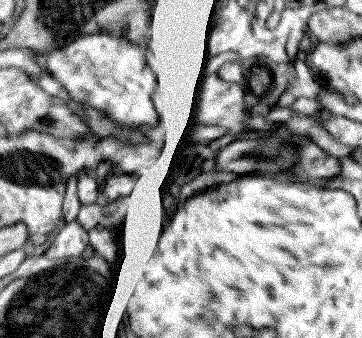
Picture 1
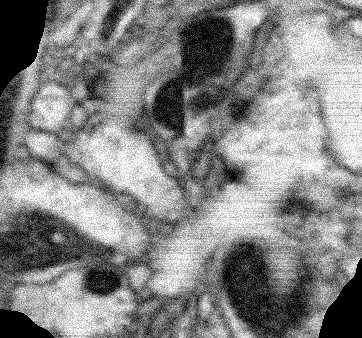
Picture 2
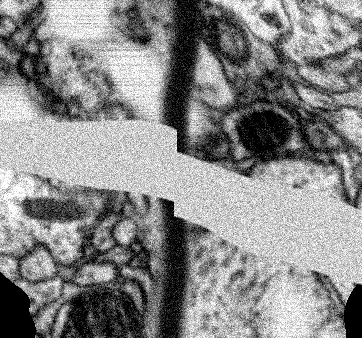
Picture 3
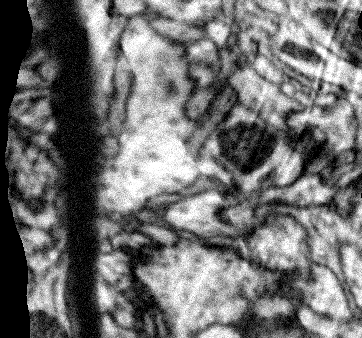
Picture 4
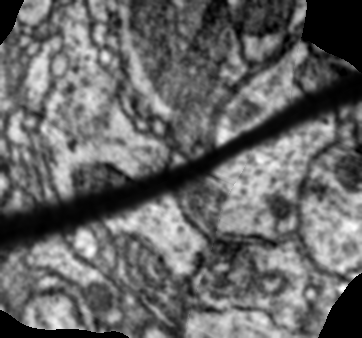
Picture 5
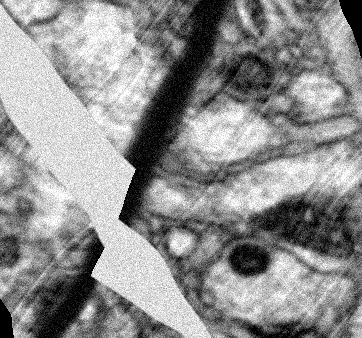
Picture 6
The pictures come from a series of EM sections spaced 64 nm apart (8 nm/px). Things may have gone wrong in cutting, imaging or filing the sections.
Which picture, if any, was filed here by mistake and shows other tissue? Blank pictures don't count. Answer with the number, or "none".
5

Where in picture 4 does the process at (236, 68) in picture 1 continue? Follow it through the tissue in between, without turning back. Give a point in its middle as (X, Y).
(185, 33)

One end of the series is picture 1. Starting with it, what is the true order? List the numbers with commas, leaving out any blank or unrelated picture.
1, 3, 6, 2, 4

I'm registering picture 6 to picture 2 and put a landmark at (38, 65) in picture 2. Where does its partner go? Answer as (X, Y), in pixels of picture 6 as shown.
(329, 57)

